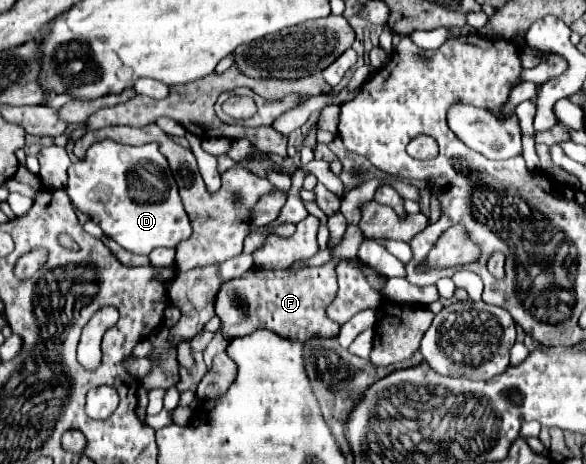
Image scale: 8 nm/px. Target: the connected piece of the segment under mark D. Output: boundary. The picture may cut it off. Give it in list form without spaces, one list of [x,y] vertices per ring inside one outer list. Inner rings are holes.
[[[111,141],[95,143],[83,161],[71,163],[67,193],[79,211],[131,253],[149,255],[155,247],[177,247],[191,235],[177,183],[155,143],[139,147]]]

